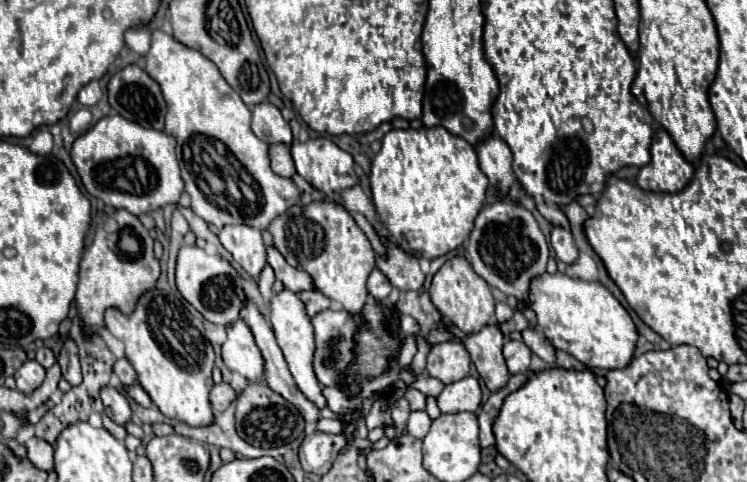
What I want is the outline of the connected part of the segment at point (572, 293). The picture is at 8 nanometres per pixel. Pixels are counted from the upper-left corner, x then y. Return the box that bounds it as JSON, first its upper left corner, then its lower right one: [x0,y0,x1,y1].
[517,272,639,370]

